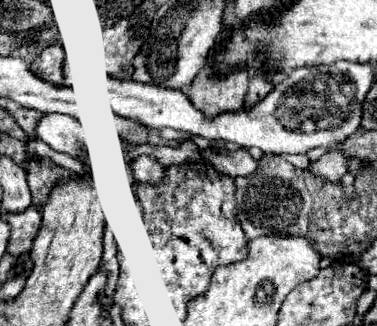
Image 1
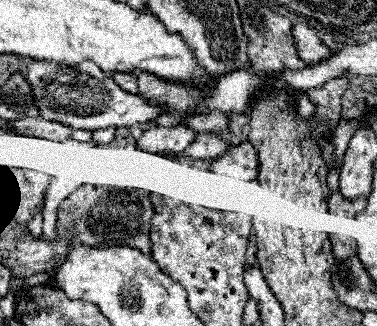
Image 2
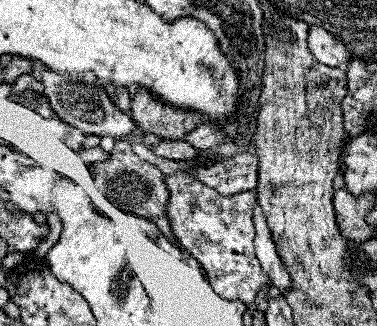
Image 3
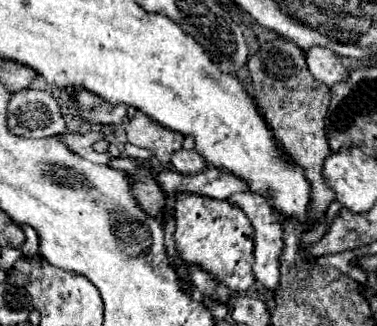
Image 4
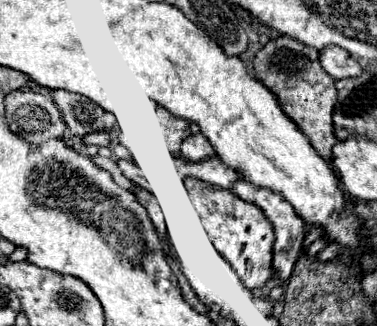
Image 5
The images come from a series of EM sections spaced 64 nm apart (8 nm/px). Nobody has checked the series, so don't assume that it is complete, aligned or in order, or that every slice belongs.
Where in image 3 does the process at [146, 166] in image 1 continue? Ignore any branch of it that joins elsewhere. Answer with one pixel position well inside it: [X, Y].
[237, 175]

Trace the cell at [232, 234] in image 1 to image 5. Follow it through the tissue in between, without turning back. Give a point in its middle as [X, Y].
[230, 226]

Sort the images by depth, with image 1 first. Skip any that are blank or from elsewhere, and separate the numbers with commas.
1, 2, 3, 4, 5

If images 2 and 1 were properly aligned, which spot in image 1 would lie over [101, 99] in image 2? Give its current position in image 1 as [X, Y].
[285, 115]

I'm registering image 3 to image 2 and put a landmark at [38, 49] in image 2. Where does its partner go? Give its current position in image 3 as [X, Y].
[44, 50]

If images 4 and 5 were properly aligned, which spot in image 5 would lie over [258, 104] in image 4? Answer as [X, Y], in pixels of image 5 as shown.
[263, 91]

